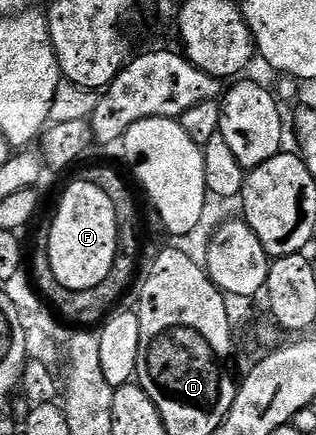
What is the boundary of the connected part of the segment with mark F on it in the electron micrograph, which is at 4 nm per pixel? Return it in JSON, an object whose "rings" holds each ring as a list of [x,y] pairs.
{"rings":[[[76,178],[63,192],[59,200],[59,209],[51,220],[51,233],[45,237],[49,266],[53,266],[53,278],[61,282],[69,290],[93,290],[93,286],[101,286],[105,278],[109,278],[109,270],[113,270],[113,262],[119,253],[119,223],[117,210],[113,202],[109,202],[109,194],[93,182]]]}

